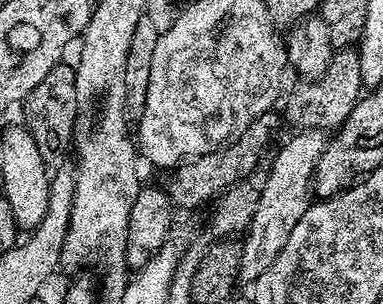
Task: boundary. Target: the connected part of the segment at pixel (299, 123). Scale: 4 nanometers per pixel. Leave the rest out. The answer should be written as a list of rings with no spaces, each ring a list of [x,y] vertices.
[[[339,49],[328,64],[328,72],[324,72],[324,76],[320,76],[314,82],[302,80],[297,84],[299,86],[294,86],[291,90],[289,87],[284,98],[286,118],[294,125],[293,129],[298,132],[301,130],[337,131],[344,124],[344,120],[348,120],[352,108],[356,108],[358,99],[364,93],[357,49]]]

